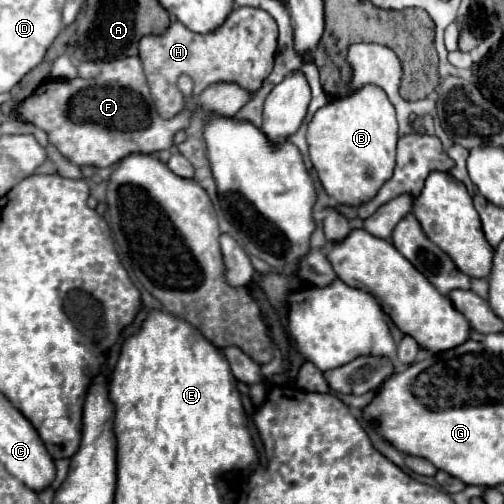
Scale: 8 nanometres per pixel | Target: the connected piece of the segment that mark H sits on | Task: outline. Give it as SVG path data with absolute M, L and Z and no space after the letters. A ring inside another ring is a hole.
M236 7L228 19L216 27L212 33L194 33L186 29L180 21L174 21L166 33L154 37L144 37L140 41L140 59L144 65L144 75L148 79L154 105L162 119L172 119L180 109L180 89L176 85L182 73L190 75L196 93L202 93L208 85L218 81L234 81L254 93L260 89L262 81L274 69L278 29L276 21L256 7Z

